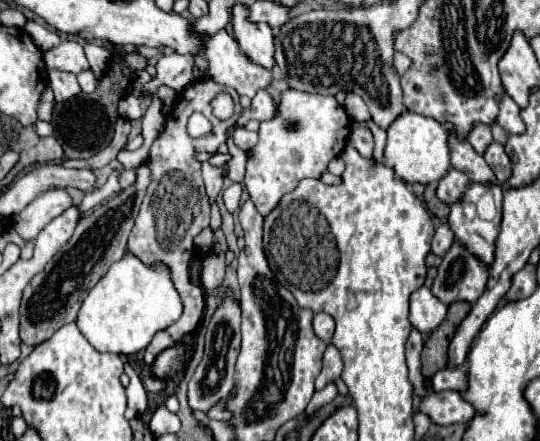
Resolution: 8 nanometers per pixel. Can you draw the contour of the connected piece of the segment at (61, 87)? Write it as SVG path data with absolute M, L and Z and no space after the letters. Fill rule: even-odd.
M49 71L49 87L55 93L55 101L63 103L81 93L81 87L77 83L77 77L73 73L61 73L61 71Z

